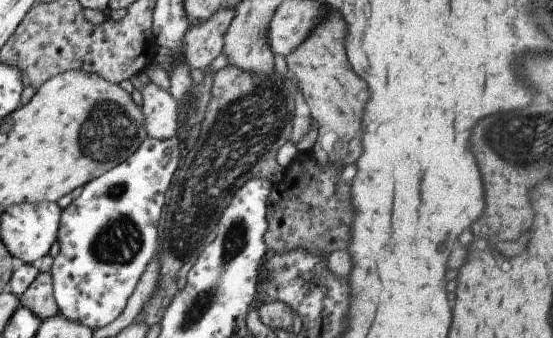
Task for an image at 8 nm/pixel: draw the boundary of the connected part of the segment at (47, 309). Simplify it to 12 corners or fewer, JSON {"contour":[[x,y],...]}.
{"contour":[[39,272],[19,300],[40,320],[60,313],[50,272]]}

